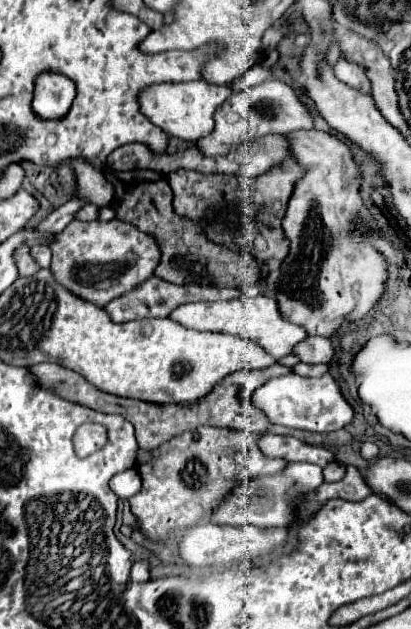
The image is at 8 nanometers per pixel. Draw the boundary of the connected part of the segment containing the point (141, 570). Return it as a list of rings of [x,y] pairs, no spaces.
[[[137,561],[137,563],[133,563],[131,577],[135,581],[147,581],[151,577],[151,565],[149,565],[149,561]]]

